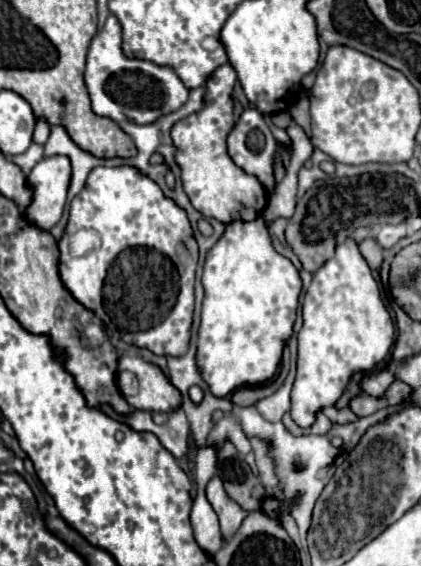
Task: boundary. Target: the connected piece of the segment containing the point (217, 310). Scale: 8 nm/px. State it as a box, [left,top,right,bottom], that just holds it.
[198,217,302,397]

